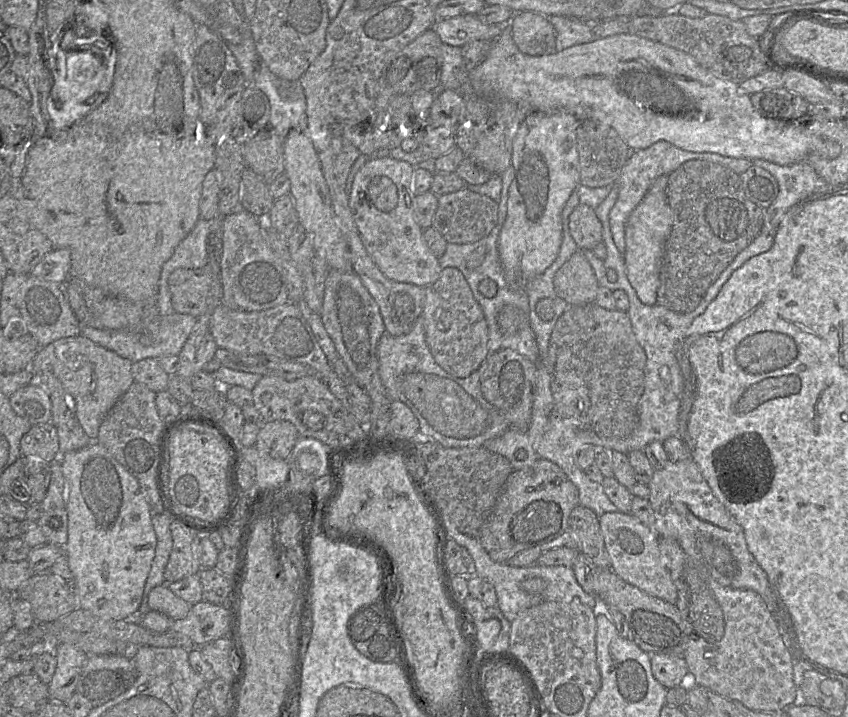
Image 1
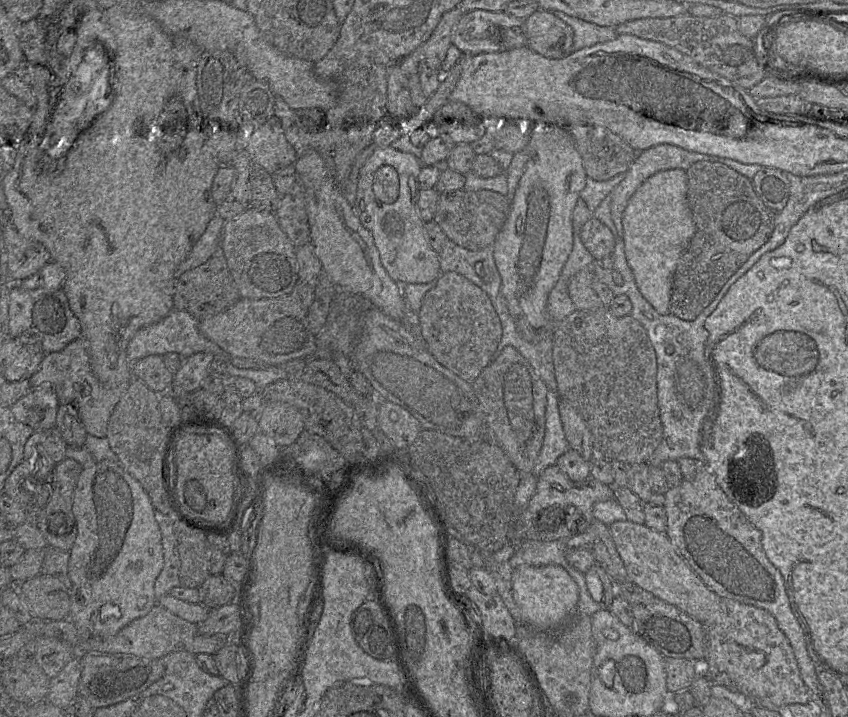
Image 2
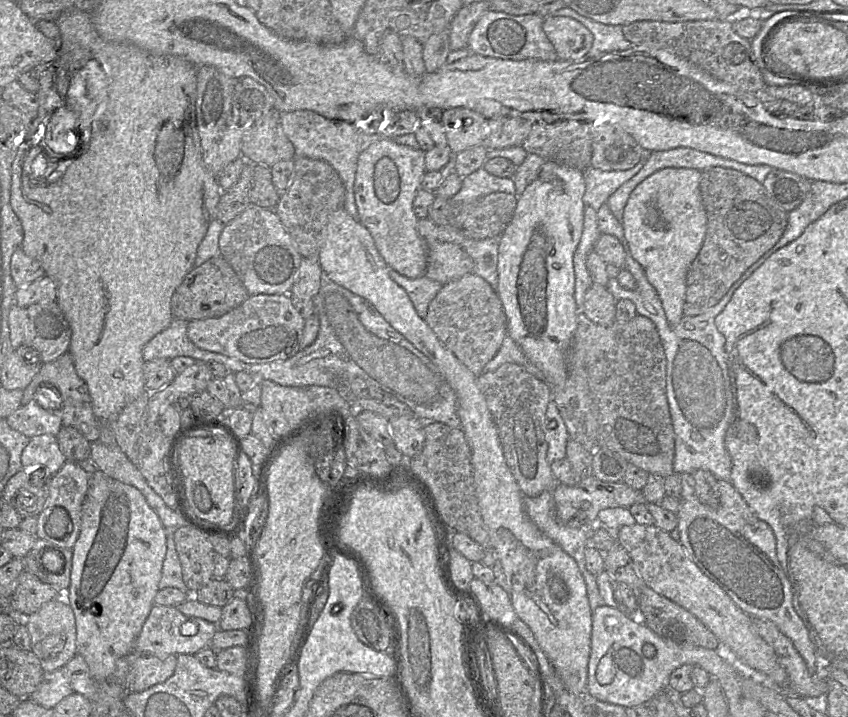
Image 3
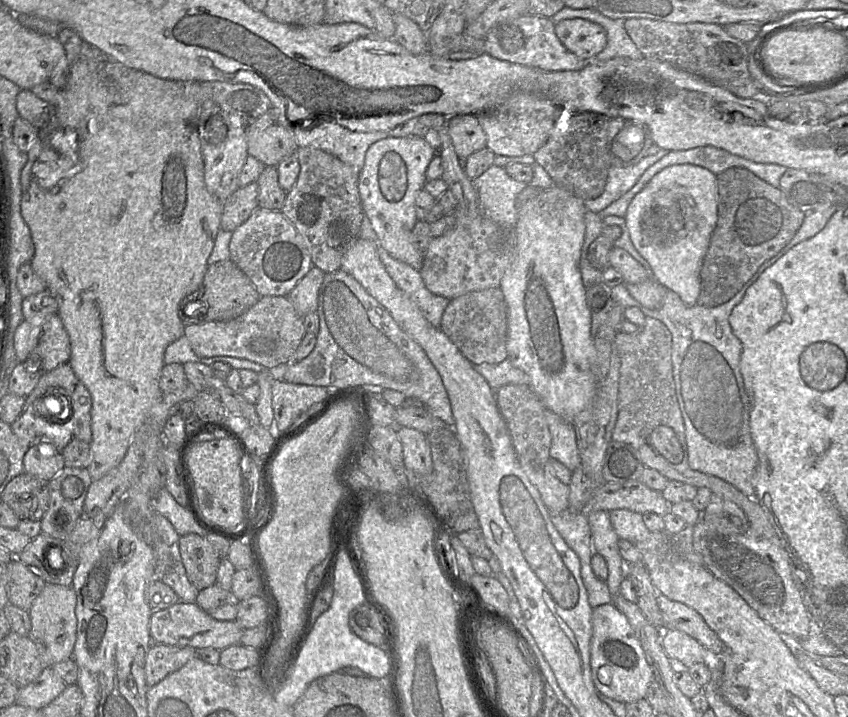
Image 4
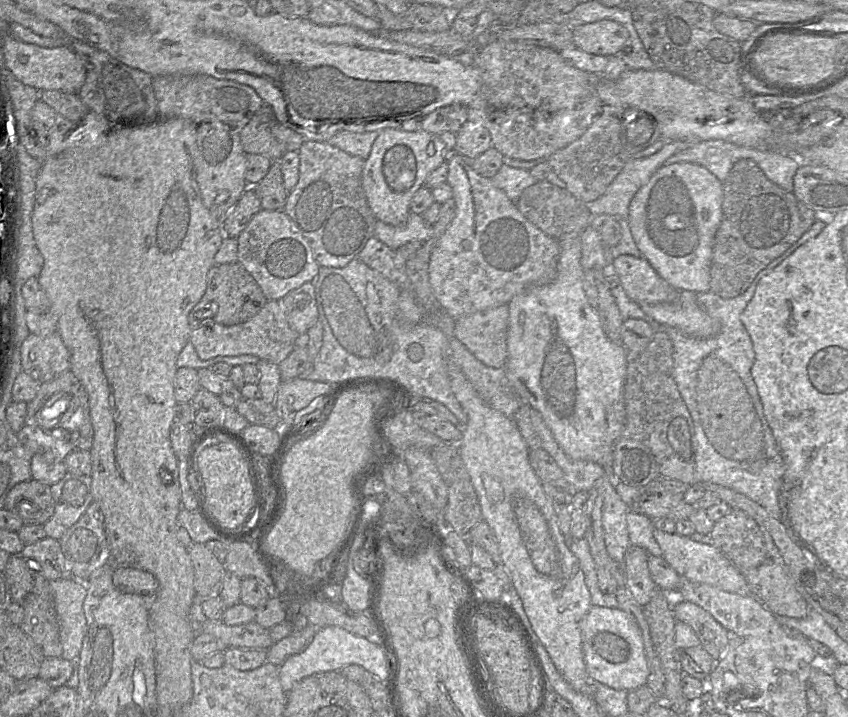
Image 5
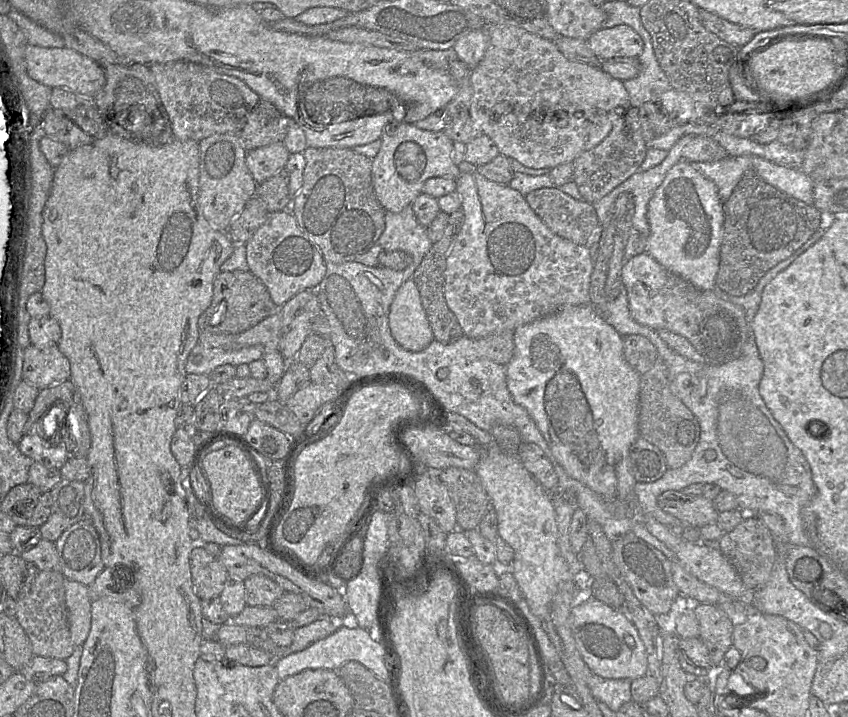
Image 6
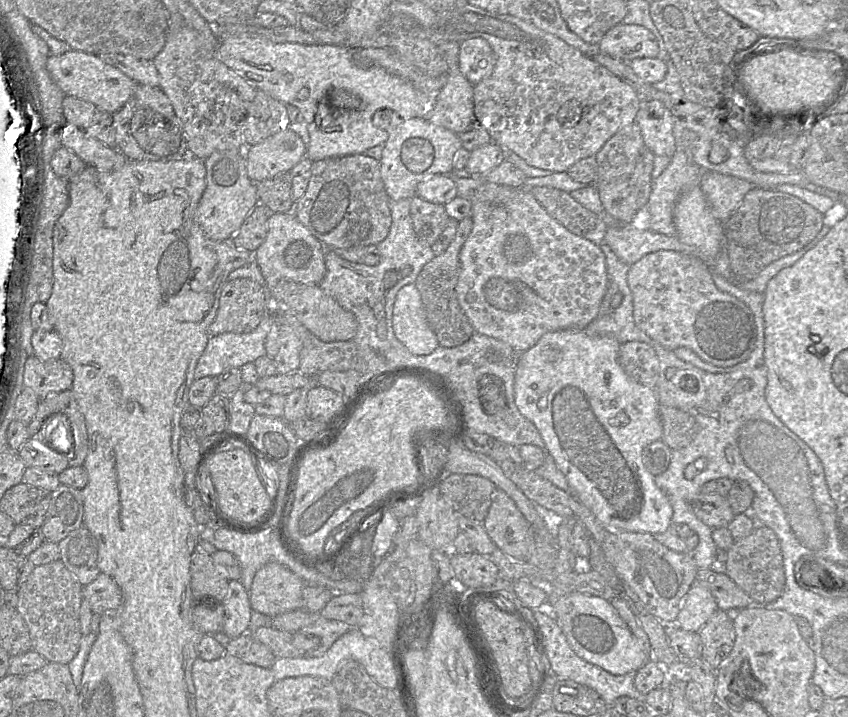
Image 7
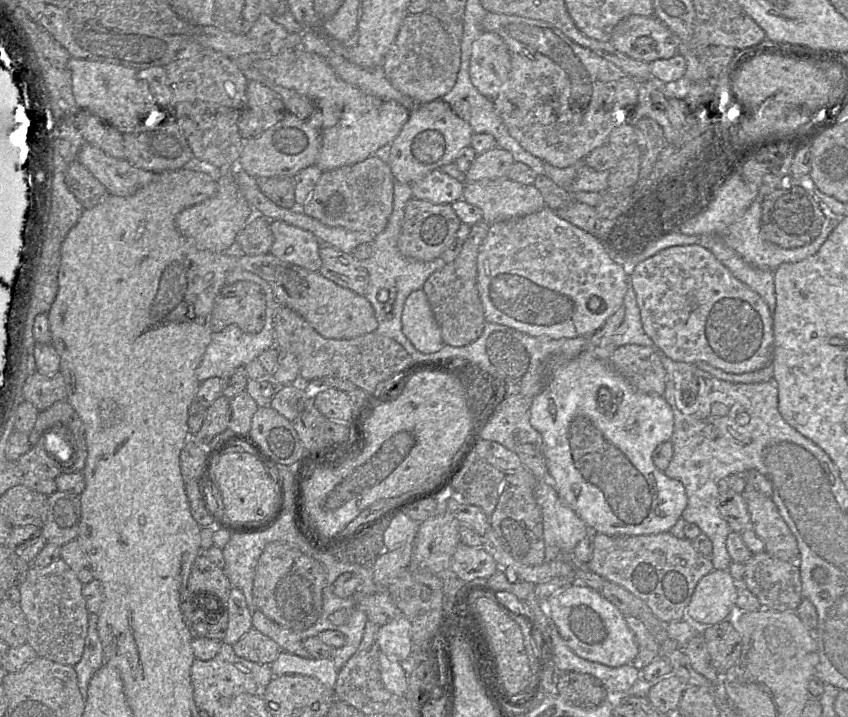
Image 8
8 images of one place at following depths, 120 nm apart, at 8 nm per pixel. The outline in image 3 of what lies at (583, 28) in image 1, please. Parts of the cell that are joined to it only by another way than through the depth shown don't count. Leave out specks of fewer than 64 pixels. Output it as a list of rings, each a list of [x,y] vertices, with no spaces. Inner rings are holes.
[[[569,7],[561,8],[550,15],[565,16],[577,20],[593,34],[593,44],[587,54],[593,58],[605,52],[626,50],[632,46],[623,35],[621,25],[606,25],[580,15]]]

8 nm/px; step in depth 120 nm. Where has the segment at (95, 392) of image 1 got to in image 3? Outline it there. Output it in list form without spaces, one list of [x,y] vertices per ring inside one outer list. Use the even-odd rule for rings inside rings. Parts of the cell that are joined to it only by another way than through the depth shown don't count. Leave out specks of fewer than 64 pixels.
[[[69,352],[53,362],[42,364],[38,375],[24,390],[22,405],[33,401],[36,389],[42,382],[49,382],[57,387],[62,395],[62,425],[77,429],[90,443],[99,441],[101,431],[100,424],[94,416],[92,401],[86,383],[78,376],[74,361]]]

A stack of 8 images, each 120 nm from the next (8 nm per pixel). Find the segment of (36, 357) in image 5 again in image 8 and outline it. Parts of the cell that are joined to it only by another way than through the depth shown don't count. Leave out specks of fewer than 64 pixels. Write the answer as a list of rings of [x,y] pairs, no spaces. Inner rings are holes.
[[[36,372],[25,382],[23,396],[25,401],[34,405],[38,411],[44,411],[67,399],[64,377],[60,372],[51,375]]]

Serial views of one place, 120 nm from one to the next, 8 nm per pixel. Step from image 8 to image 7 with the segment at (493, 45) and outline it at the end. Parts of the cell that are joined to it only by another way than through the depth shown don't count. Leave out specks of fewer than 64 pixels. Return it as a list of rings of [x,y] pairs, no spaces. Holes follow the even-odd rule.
[[[482,37],[469,38],[460,43],[459,69],[473,85],[491,74],[496,64],[496,55]]]

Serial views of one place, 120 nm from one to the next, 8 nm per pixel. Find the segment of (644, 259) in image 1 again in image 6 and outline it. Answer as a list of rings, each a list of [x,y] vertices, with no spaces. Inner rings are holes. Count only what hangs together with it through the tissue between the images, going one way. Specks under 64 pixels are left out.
[[[679,161],[666,174],[649,201],[647,210],[649,233],[645,252],[671,273],[701,290],[713,290],[720,263],[723,235],[723,202],[715,183],[696,171],[687,161]]]

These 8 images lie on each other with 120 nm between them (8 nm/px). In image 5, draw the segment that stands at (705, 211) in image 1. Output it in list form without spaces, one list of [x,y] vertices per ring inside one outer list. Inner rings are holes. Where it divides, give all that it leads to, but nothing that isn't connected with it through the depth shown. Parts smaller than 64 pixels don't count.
[[[740,160],[723,182],[721,224],[713,243],[710,292],[732,299],[744,294],[756,277],[782,256],[814,224],[815,212],[771,182],[752,160]]]

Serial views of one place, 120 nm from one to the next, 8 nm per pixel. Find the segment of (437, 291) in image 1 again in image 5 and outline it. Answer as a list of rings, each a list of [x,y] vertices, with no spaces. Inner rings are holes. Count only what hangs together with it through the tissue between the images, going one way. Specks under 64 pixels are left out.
[[[503,304],[455,319],[454,338],[482,363],[493,368],[506,364],[509,307]]]

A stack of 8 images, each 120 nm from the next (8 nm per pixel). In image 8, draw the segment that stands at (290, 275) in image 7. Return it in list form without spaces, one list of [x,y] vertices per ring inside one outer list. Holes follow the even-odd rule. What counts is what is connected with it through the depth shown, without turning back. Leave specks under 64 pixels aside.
[[[280,220],[270,221],[269,226],[274,238],[270,254],[309,271],[319,272],[322,244],[313,233]]]

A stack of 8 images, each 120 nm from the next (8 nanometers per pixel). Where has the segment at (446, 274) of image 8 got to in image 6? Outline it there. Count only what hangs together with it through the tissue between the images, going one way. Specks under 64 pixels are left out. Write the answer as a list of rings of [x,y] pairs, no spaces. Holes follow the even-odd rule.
[[[461,209],[449,214],[447,225],[440,240],[432,244],[430,250],[416,268],[411,279],[415,282],[418,288],[421,302],[431,326],[434,339],[443,344],[454,343],[464,335],[456,316],[449,309],[444,296],[444,274],[446,269],[447,255],[456,236],[461,230],[463,222],[464,213]]]

